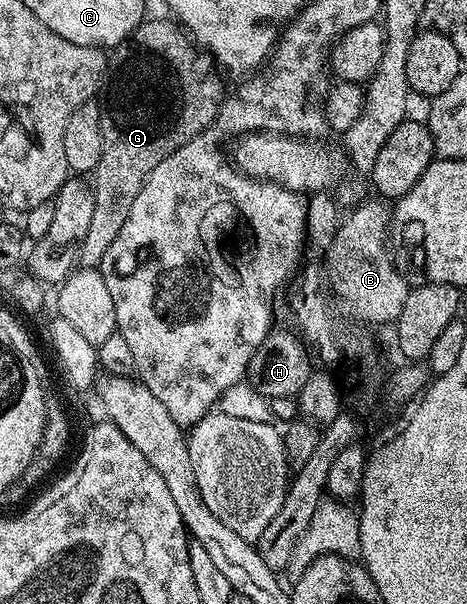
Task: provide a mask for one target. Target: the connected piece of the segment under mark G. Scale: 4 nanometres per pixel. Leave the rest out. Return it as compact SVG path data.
M144 19L121 44L110 50L107 57L107 68L103 70L103 79L97 94L97 104L101 115L101 159L97 163L93 174L93 216L89 218L89 232L86 233L85 239L79 248L78 264L80 266L98 267L103 262L105 251L113 244L113 239L117 239L118 233L121 232L121 226L125 224L125 218L128 217L129 211L133 207L133 199L137 199L137 191L141 191L149 171L153 171L153 167L157 167L157 163L161 163L161 159L169 159L169 155L173 155L173 151L185 147L185 143L189 143L194 137L208 132L214 126L215 116L219 113L219 106L225 88L223 89L222 83L219 82L218 75L220 76L220 74L213 68L212 58L206 52L196 48L178 24L172 23L170 20L167 21Z

